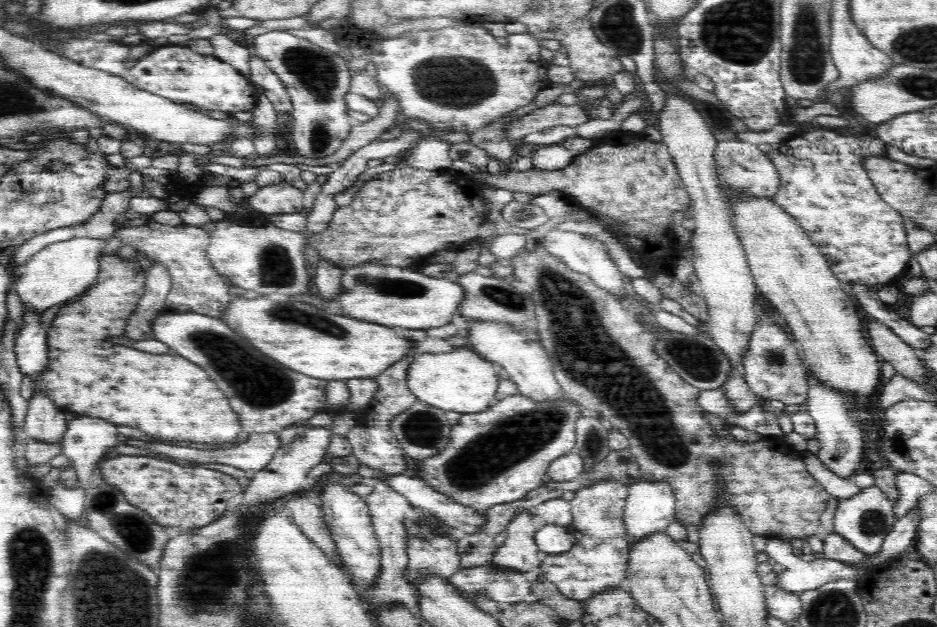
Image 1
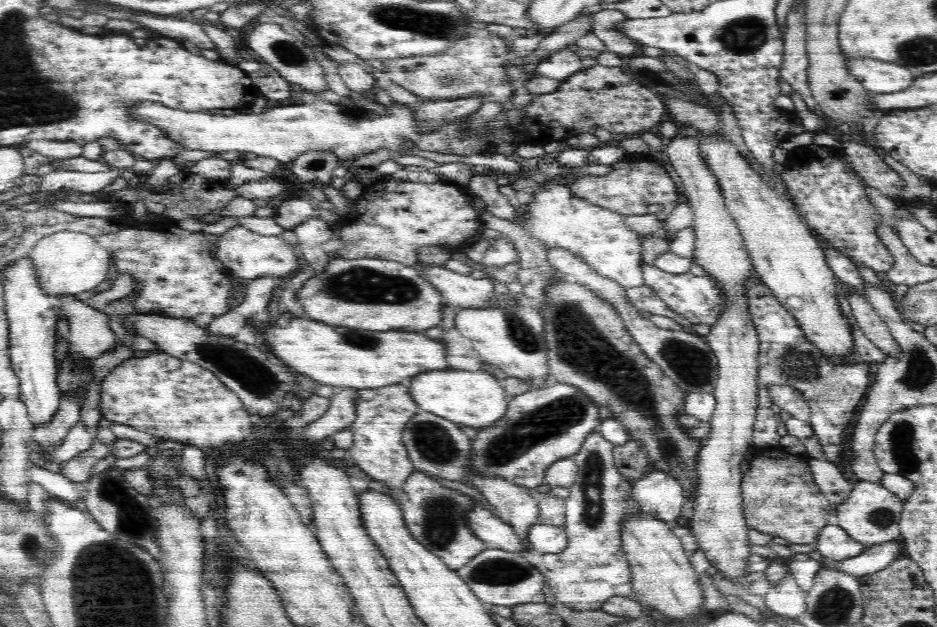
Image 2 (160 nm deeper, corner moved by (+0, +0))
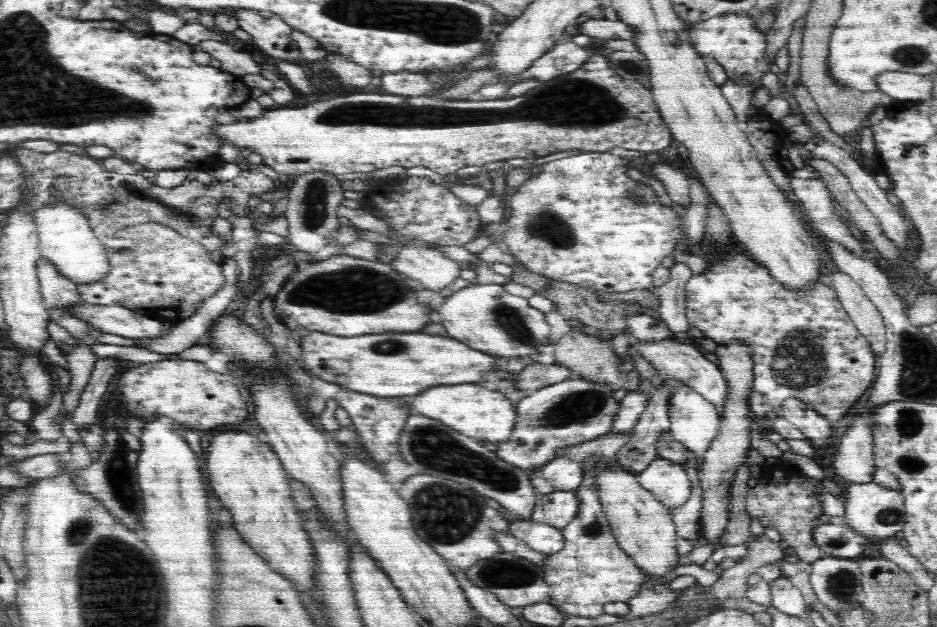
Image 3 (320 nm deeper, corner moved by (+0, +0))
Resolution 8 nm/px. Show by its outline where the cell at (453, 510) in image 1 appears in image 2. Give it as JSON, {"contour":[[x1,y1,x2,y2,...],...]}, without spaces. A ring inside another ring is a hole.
{"contour":[[476,505,468,510,469,528,472,533,486,543,488,549,502,549,522,553,526,543,522,541,512,526,505,524,496,514]]}

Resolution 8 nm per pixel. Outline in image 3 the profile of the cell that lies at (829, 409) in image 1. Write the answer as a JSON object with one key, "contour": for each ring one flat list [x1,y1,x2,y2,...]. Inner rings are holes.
{"contour":[[740,247,732,248,728,254,720,260,716,260,708,270,702,274,694,274,694,278,688,279,685,283,686,294,686,316,688,317,691,326,697,327,703,334,719,344,728,344,734,340,741,340,752,353,753,360,753,385,752,392,748,395,749,408,757,416,759,423,763,425,764,436,770,434,770,420,768,416,772,415,772,410,780,407,782,402,788,398,794,398,801,401,806,401,814,410,817,410,824,417,828,418,830,424,838,427,838,423,844,417,845,413,856,404,856,401,872,386,874,382,874,370,877,366,877,355,872,350,867,338,856,328,849,314,844,310,842,303,837,297,835,288,831,285,824,285,821,281,813,282,811,285,804,287,802,290,790,289,780,282,774,280,770,272,764,267,755,262,746,252]]}

